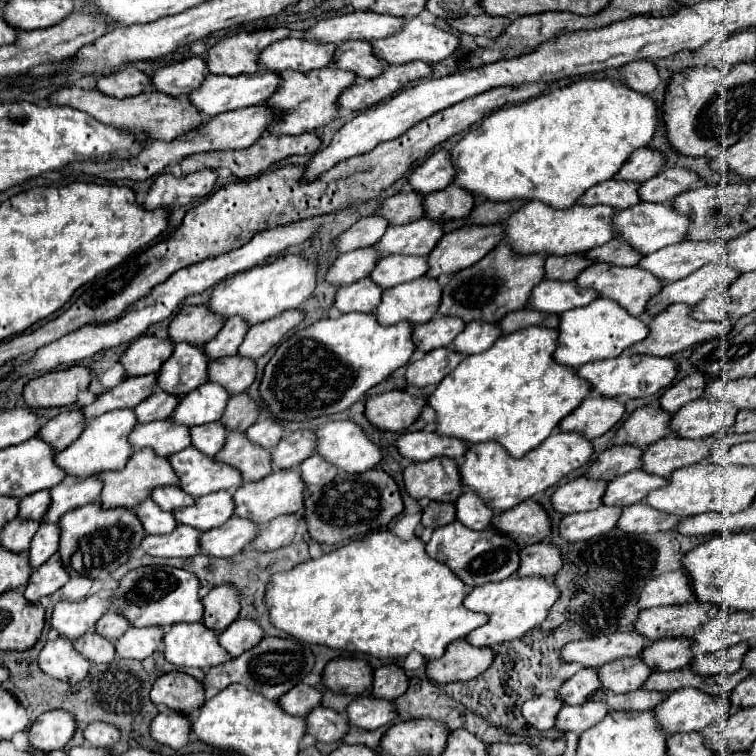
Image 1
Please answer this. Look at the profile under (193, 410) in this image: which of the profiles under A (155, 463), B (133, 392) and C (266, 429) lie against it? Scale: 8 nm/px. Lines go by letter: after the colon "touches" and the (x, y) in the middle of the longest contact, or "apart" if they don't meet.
A: apart
B: apart
C: apart

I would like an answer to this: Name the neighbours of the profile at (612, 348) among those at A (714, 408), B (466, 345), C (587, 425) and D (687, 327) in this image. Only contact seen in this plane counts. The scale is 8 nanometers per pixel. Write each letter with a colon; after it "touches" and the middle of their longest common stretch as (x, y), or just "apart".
A: apart
B: apart
C: apart
D: touches (643, 340)

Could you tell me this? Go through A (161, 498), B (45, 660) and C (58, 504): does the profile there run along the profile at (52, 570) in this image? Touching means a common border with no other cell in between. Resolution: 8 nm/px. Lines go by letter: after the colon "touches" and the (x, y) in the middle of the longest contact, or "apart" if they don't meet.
A: apart
B: apart
C: apart

